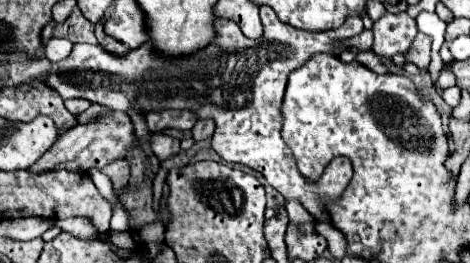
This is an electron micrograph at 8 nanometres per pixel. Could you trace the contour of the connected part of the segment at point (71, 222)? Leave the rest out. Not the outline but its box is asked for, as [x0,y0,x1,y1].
[54,217,98,239]

